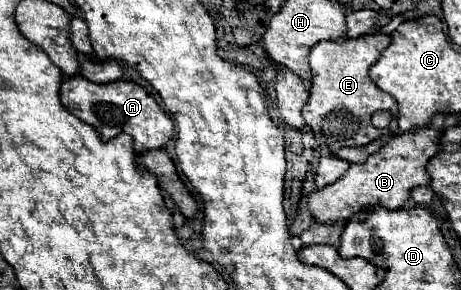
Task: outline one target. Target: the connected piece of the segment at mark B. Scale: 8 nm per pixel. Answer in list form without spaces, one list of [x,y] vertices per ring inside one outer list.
[[[417,128],[399,136],[393,136],[379,152],[371,154],[363,164],[351,164],[349,170],[337,182],[315,190],[309,194],[307,206],[311,216],[329,226],[335,222],[347,222],[357,216],[365,216],[375,206],[385,206],[389,210],[403,208],[411,198],[411,190],[429,184],[429,174],[425,170],[427,162],[437,154],[441,132],[433,128]]]

